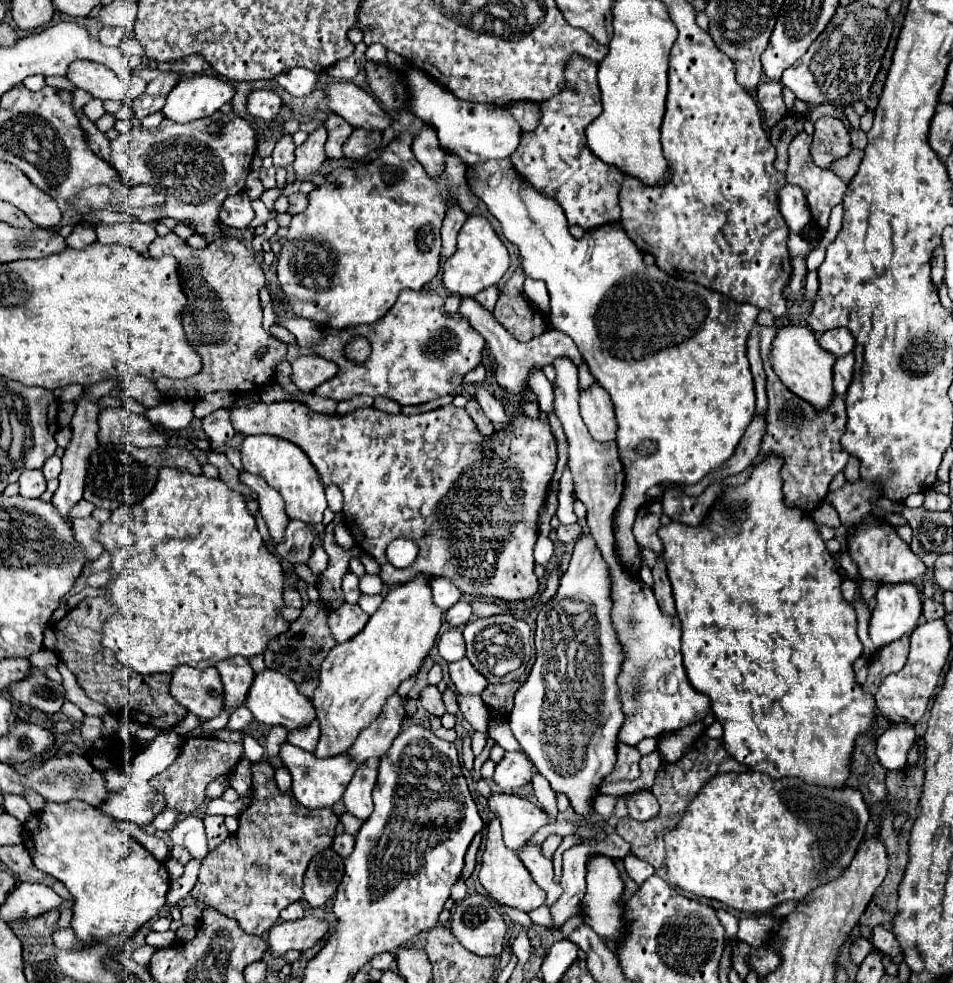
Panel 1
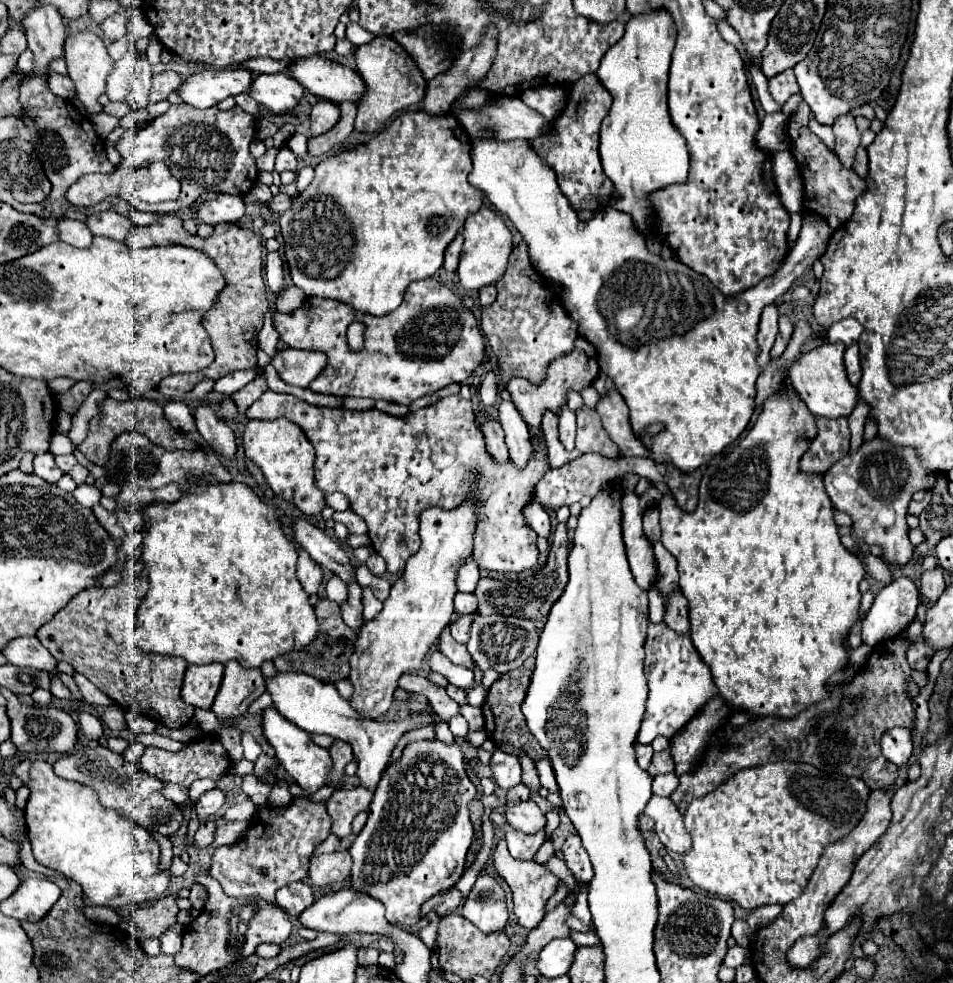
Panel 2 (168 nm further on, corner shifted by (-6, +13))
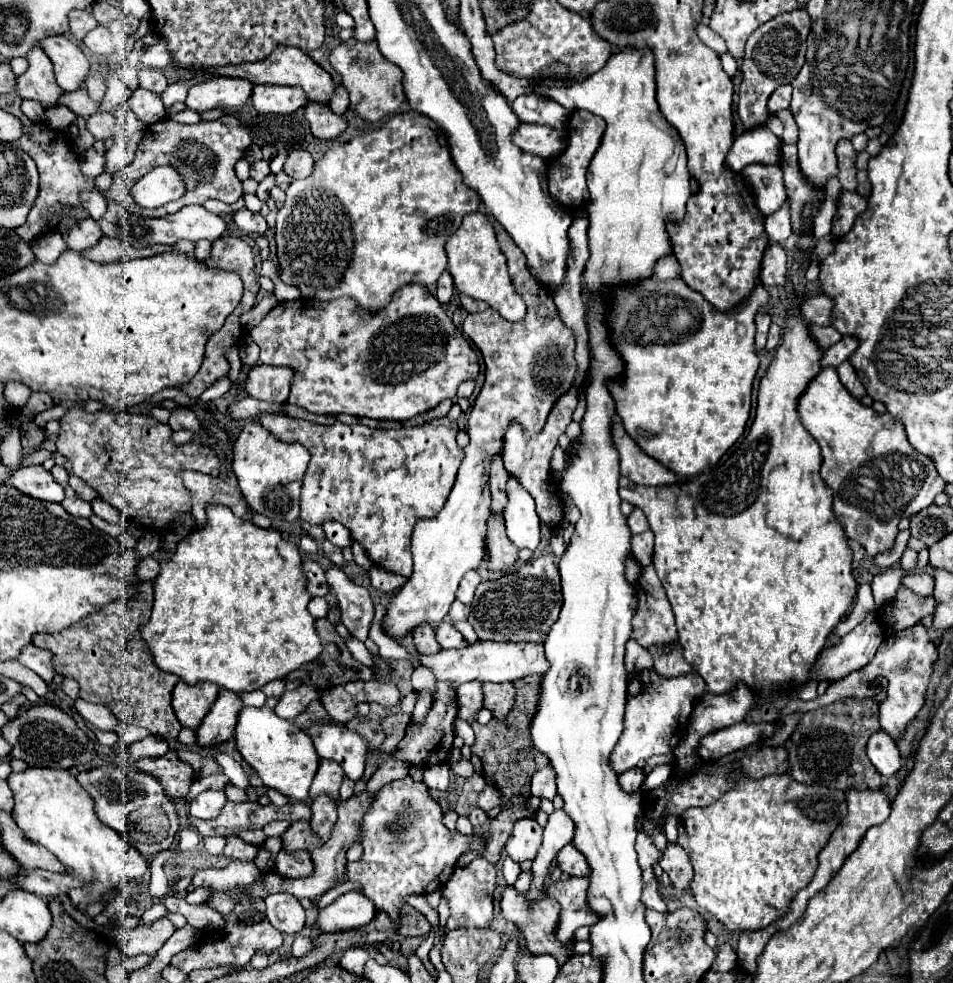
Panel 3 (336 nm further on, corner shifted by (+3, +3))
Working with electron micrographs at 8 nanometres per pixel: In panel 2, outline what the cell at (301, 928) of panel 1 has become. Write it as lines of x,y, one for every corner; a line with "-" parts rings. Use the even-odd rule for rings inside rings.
348,886
322,896
312,906
308,906
300,916
298,922
306,928
312,928
316,932
330,932
330,934
350,934
350,932
376,932
380,936
390,936
394,932
394,926
386,922
384,910
380,902
374,902
374,898
366,898
364,894
358,894
356,890
350,890

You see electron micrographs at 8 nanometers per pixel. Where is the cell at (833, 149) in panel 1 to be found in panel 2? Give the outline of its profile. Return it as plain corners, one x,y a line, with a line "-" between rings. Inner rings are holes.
850,114
838,116
836,122
832,124
832,130
836,134
834,152
836,152
838,160
842,162
842,166
852,168
856,148
860,146
860,132
858,132
858,128
854,124
854,116
850,116

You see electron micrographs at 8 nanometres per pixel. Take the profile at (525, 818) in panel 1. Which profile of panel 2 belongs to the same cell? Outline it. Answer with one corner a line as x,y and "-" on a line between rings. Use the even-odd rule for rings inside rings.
534,800
506,804
506,820
516,830
522,830
526,834
534,834
546,824
546,816

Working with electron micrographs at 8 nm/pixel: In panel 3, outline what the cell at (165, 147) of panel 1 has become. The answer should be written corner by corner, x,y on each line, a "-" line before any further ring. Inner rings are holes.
221,116
215,122
199,122
199,124
179,124
175,120
159,120
157,124
151,124
137,148
137,158
135,162
125,168
121,174
115,176
113,188
111,188
111,196
115,202
119,202
125,208
131,208
131,194
129,190
133,188
133,184
147,174
149,170
153,170
155,166
163,166
163,164
171,164
173,168
177,168
177,172
181,172
185,184
187,184
187,192
183,198
169,202
163,208
157,210
137,210
137,214
143,216
153,216
153,218
161,218
165,214
175,214
177,210
181,210
187,204
203,204
209,198
221,200
225,204
235,204
241,196
241,182
235,176
235,162
241,160
247,152
247,148
251,146
251,136
249,130
233,116

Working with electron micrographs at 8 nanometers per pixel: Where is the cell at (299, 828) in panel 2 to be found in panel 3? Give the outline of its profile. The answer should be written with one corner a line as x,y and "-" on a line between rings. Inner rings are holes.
299,820
293,822
291,828
281,836
283,838
283,848
293,852
293,850
311,850
317,844
317,838
311,834
309,822

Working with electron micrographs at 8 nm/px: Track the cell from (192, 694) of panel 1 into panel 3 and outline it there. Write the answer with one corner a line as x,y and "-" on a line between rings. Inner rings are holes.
183,680
173,688
173,712
179,718
181,726
195,730
207,712
211,710
213,702
217,700
221,688
217,684
195,684
189,686

